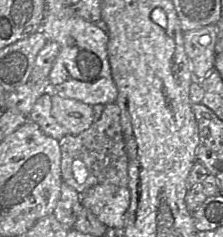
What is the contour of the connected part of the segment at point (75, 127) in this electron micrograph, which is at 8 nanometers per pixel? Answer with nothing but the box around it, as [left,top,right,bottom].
[51,93,95,135]

